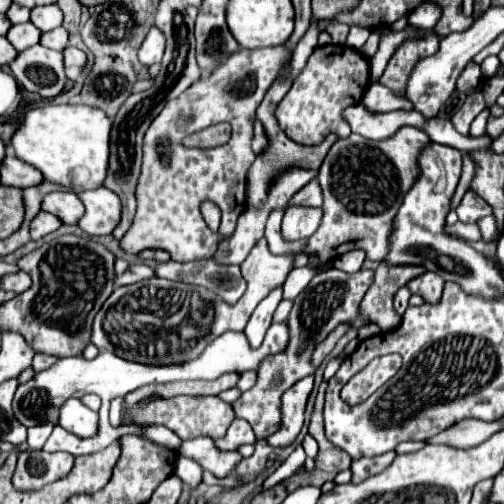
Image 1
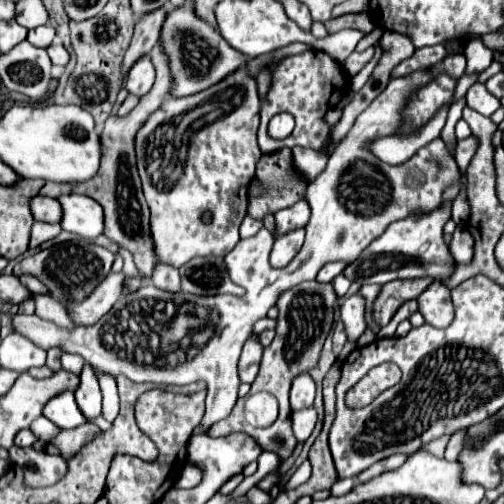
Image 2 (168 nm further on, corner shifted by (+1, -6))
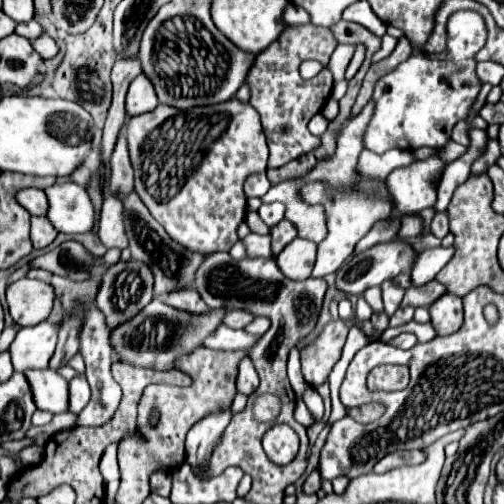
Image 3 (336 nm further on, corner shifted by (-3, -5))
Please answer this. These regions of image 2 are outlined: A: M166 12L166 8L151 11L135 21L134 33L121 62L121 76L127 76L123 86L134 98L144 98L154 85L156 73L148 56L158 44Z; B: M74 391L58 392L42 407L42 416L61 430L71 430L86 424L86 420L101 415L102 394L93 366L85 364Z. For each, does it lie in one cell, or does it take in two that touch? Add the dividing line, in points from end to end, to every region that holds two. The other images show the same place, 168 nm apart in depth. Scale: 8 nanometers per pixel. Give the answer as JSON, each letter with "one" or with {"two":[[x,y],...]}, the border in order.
{"A":{"two":[[147,56],[139,58],[127,71],[127,75]]},"B":{"two":[[74,391],[74,401],[86,419]]}}

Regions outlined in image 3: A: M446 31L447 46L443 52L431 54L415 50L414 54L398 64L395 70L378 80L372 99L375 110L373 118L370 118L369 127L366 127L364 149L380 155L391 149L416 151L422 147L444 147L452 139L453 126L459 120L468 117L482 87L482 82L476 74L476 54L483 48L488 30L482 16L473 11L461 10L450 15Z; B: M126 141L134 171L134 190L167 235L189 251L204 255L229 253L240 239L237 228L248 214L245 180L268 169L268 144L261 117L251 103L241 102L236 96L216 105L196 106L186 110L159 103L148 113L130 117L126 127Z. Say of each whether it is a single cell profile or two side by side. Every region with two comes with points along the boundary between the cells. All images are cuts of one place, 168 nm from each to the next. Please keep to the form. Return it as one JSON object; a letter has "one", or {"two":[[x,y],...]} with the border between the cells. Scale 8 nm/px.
{"A":"one","B":"one"}

